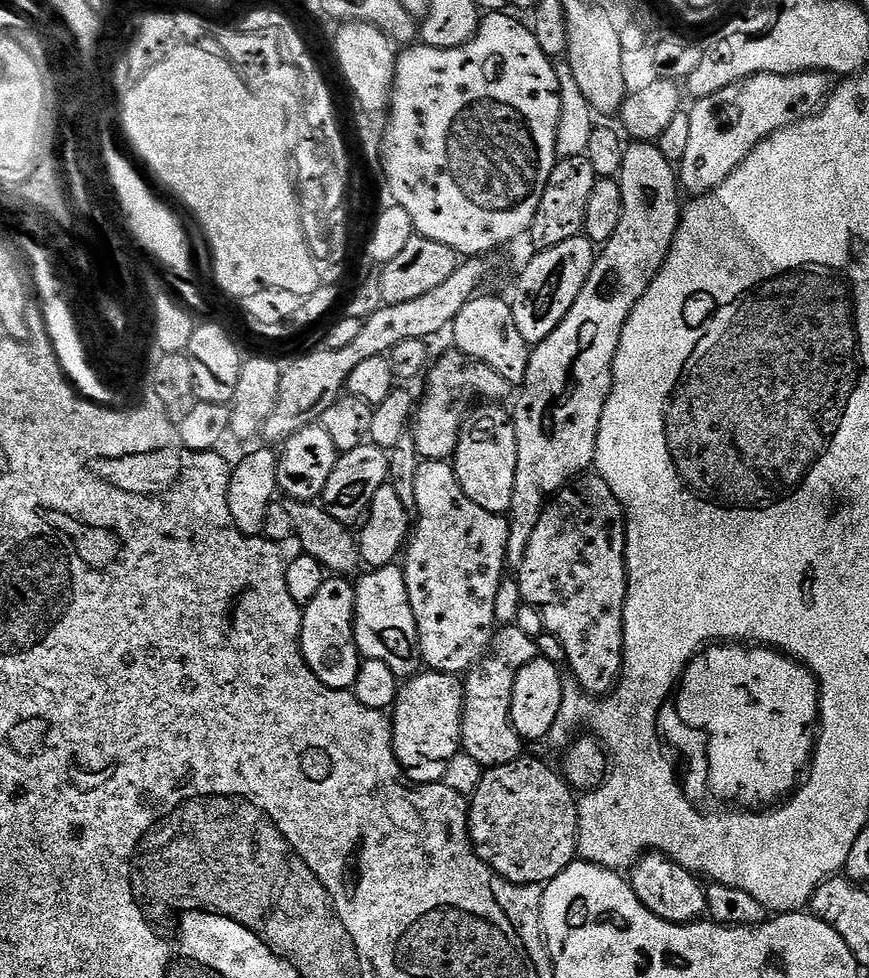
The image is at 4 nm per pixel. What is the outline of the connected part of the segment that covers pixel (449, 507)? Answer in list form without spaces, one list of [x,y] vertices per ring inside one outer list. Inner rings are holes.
[[[448,460],[421,462],[418,476],[414,478],[413,505],[416,537],[407,541],[402,567],[406,590],[410,594],[410,606],[414,610],[414,622],[418,626],[420,658],[433,672],[464,674],[483,658],[498,628],[494,598],[497,597],[501,580],[506,576],[508,522],[503,515],[482,510],[482,506],[474,506],[474,502],[462,494]]]

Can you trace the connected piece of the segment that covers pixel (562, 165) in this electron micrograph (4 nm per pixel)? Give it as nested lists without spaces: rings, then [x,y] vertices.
[[[587,155],[565,160],[557,159],[550,174],[550,182],[546,182],[542,202],[538,202],[538,210],[534,214],[534,222],[530,229],[533,249],[553,248],[558,246],[558,242],[566,242],[566,238],[574,238],[583,233],[586,205],[590,203],[590,193],[593,192],[597,179],[594,166],[590,166]]]

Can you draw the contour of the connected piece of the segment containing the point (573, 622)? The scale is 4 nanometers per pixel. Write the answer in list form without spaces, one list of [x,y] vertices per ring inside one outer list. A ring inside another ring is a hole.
[[[581,474],[571,482],[564,485],[563,488],[560,489],[559,492],[556,493],[555,496],[551,497],[545,503],[544,509],[540,511],[540,517],[538,518],[538,522],[534,526],[534,534],[530,534],[530,542],[526,546],[526,554],[522,558],[522,562],[518,566],[518,572],[520,572],[520,576],[518,575],[518,583],[520,586],[520,599],[525,604],[529,604],[530,607],[534,607],[537,611],[540,612],[542,622],[544,623],[544,632],[550,635],[553,635],[554,638],[558,638],[558,641],[561,642],[562,647],[565,651],[566,658],[566,668],[567,671],[571,673],[574,677],[577,684],[580,685],[581,688],[584,689],[585,692],[588,693],[589,696],[595,696],[597,698],[609,693],[613,688],[616,687],[616,682],[619,677],[620,671],[622,670],[622,666],[624,665],[624,607],[626,606],[626,590],[628,589],[628,571],[626,570],[626,562],[624,561],[624,509],[620,507],[619,500],[616,499],[615,492],[610,490],[610,486],[603,480],[599,474]]]

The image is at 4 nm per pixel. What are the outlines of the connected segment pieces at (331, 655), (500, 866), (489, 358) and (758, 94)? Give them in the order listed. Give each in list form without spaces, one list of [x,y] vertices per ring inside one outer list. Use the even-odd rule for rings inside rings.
[[[332,574],[322,582],[318,594],[314,594],[314,598],[310,598],[310,602],[302,608],[304,617],[300,652],[306,658],[310,670],[314,670],[320,681],[331,688],[351,689],[352,683],[358,678],[362,657],[354,634],[355,605],[353,581],[343,575]]]
[[[525,755],[506,766],[498,766],[485,771],[482,782],[468,806],[468,833],[472,839],[472,849],[482,862],[486,862],[495,875],[519,884],[539,884],[553,880],[566,866],[577,859],[578,842],[578,796],[563,775],[550,765],[543,764],[534,757]]]
[[[477,295],[468,300],[466,306],[456,315],[456,320],[450,326],[452,340],[455,351],[468,356],[471,360],[482,362],[498,374],[505,385],[523,385],[528,369],[528,358],[530,346],[526,338],[522,338],[522,333],[518,330],[518,325],[514,322],[512,305],[507,299],[499,300],[496,296]]]
[[[765,72],[726,86],[710,94],[710,98],[695,101],[688,112],[690,138],[686,158],[678,165],[679,187],[695,198],[722,186],[763,140],[807,116],[816,115],[830,95],[828,80],[823,72],[799,72],[793,76]]]

